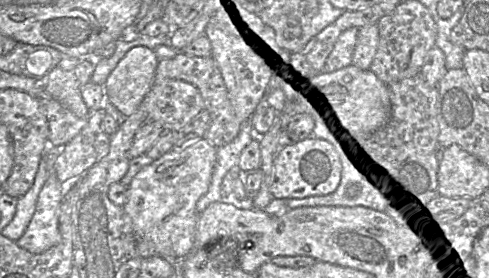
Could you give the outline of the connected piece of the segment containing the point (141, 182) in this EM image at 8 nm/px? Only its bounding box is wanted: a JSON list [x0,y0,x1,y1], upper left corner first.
[123,138,217,261]

